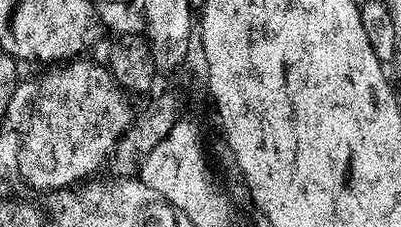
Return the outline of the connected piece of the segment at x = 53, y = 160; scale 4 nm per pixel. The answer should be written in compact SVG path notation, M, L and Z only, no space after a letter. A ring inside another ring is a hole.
M73 60L68 64L62 65L49 79L45 82L45 87L40 87L39 93L36 95L33 103L33 119L29 121L29 125L25 127L25 132L21 140L21 151L19 152L19 168L21 169L21 177L24 185L27 187L34 186L40 192L48 192L50 190L63 190L72 187L74 184L81 184L86 181L97 169L104 167L109 159L113 156L113 150L119 144L129 125L133 122L135 115L134 108L129 107L130 99L126 97L120 86L113 81L113 77L109 75L108 69L104 65L96 66L93 62L85 62L86 60Z

